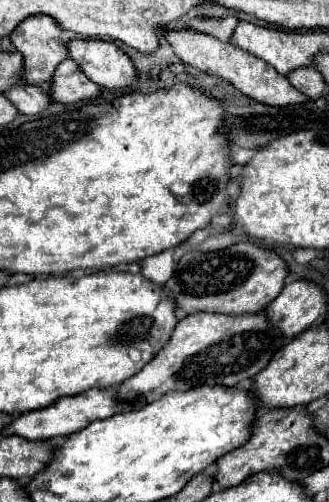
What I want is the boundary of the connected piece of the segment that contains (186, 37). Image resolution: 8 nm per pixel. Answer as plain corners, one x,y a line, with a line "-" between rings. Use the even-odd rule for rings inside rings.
168,31
166,39
172,45
174,53
184,63
196,67
198,71
202,71
206,75
216,75
216,77
226,79
240,93
244,93
246,97
250,97
262,105
288,107
288,105
298,105
298,103
308,101
308,97
302,95
296,87
292,87
292,83
286,77
282,77
272,65
268,65
264,59
260,59
244,49
234,47
232,43
222,43
216,37
206,35
206,33
198,33
198,31

